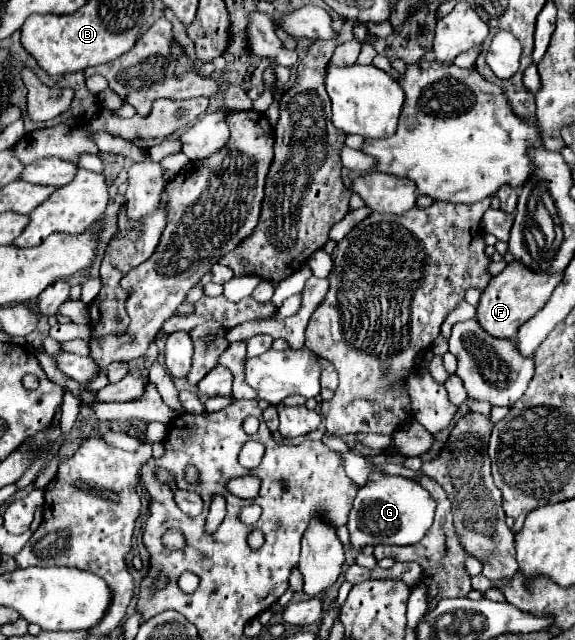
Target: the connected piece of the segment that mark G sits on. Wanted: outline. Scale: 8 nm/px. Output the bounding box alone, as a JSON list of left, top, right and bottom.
[349,474,435,550]

